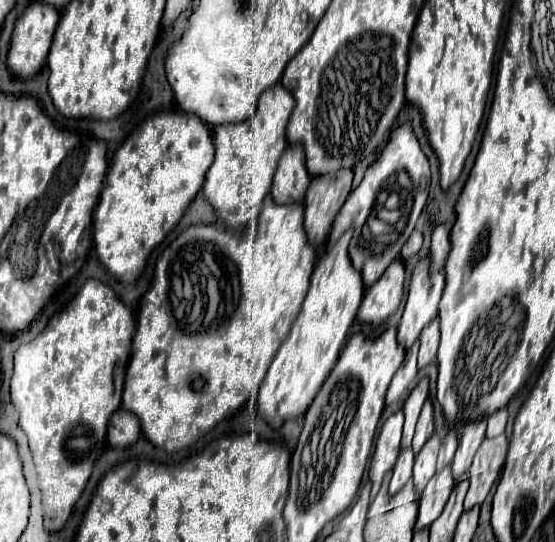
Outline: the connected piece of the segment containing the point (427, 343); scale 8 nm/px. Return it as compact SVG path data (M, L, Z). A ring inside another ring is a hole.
M431 320L421 336L419 336L421 348L419 348L419 368L427 366L429 362L435 362L435 354L437 354L437 346L439 346L439 320Z

